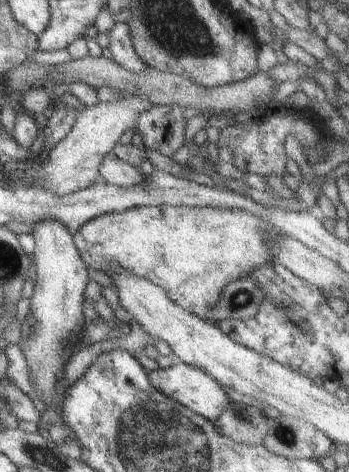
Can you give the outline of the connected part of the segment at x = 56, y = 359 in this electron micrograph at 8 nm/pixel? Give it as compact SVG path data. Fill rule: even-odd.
M38 220L32 222L33 231L30 235L34 238L34 252L31 262L36 266L36 280L30 296L30 310L32 326L23 326L27 332L26 338L22 335L19 340L22 356L26 360L28 368L28 381L34 386L34 392L38 399L56 408L56 417L62 406L62 396L65 390L58 386L58 380L64 372L64 366L71 358L64 358L60 348L70 346L70 342L78 342L78 330L84 322L82 313L82 298L85 285L89 281L87 269L73 246L70 230L60 224L60 220ZM30 331L30 332L29 332Z

